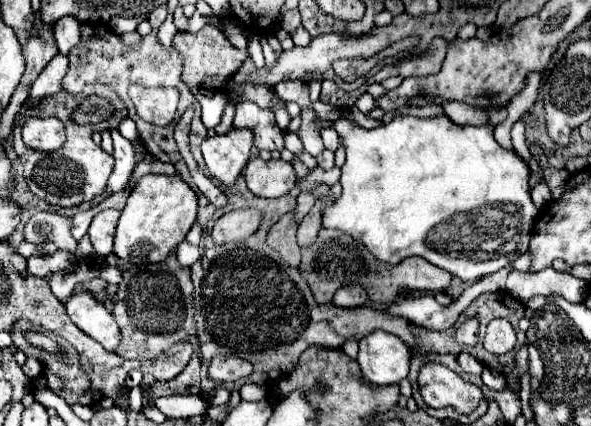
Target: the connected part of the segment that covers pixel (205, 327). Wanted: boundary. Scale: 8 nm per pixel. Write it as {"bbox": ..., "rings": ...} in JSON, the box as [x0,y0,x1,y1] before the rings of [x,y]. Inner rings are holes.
{"bbox":[190,174,414,400],"rings":[[[240,174],[234,182],[234,186],[220,186],[222,192],[228,196],[226,208],[214,208],[206,202],[206,198],[200,198],[198,208],[198,224],[204,230],[200,250],[202,256],[196,264],[190,266],[192,270],[192,282],[196,286],[194,292],[194,320],[198,328],[198,340],[201,352],[202,390],[200,394],[210,400],[212,392],[216,388],[226,390],[239,390],[241,381],[236,383],[216,383],[208,378],[208,368],[212,354],[232,354],[240,356],[244,360],[250,360],[254,366],[254,372],[250,374],[250,382],[264,384],[270,382],[276,374],[290,374],[294,368],[298,368],[300,354],[316,344],[326,348],[340,348],[348,338],[364,338],[372,330],[384,330],[390,334],[396,334],[402,338],[408,346],[414,346],[414,336],[410,334],[410,322],[406,318],[388,316],[382,310],[374,308],[338,308],[334,304],[316,304],[312,292],[306,286],[306,280],[300,276],[298,268],[284,266],[280,256],[266,246],[264,238],[272,224],[280,220],[282,214],[292,210],[296,206],[296,198],[282,196],[282,198],[254,198],[250,190],[246,188],[244,176]],[[236,208],[258,208],[264,212],[262,226],[256,234],[252,234],[246,242],[238,246],[214,246],[210,238],[210,230],[218,216],[222,216],[228,210]]]}

